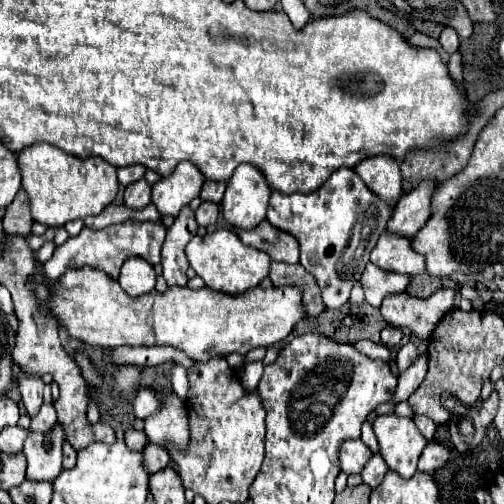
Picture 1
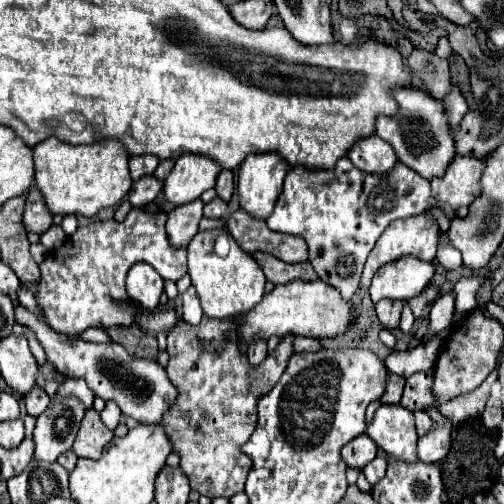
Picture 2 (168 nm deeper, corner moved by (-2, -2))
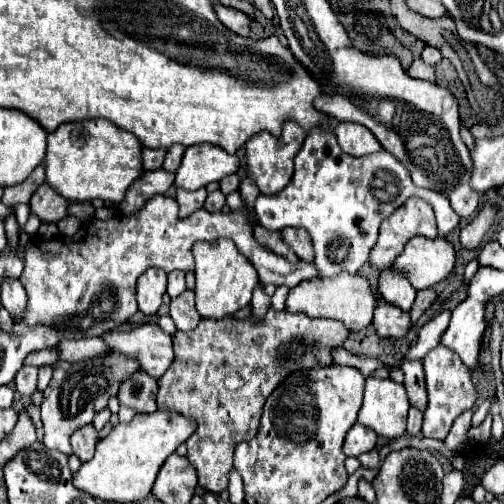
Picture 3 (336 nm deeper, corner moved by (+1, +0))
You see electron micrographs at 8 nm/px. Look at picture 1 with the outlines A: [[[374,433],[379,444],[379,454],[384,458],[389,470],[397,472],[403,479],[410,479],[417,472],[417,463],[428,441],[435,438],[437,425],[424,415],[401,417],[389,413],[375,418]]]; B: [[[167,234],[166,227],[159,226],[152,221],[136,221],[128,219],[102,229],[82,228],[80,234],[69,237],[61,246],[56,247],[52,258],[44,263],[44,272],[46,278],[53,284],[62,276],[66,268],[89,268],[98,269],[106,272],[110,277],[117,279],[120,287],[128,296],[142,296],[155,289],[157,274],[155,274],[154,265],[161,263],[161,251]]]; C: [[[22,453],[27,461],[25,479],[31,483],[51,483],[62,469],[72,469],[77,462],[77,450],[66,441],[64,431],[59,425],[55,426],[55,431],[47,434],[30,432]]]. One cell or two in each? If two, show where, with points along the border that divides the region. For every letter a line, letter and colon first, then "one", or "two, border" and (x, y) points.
A: two, border (413, 417), (412, 419), (417, 428), (429, 440)
B: two, border (152, 267), (142, 257), (130, 256), (120, 267), (117, 279)
C: two, border (65, 440), (61, 446), (61, 466), (63, 468)

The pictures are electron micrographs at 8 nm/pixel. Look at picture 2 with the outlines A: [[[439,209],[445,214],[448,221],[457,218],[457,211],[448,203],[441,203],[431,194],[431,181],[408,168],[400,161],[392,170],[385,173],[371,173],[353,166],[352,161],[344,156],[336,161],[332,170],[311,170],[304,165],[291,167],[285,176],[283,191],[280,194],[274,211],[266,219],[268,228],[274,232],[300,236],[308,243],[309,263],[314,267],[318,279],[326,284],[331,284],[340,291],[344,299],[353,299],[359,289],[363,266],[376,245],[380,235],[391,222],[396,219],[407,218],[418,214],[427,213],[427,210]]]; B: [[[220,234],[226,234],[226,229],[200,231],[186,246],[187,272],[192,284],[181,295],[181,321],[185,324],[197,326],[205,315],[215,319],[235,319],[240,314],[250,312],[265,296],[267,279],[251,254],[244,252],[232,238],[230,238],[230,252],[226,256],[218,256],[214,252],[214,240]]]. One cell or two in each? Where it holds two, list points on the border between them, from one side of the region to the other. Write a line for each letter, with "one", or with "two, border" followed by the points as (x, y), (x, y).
A: one
B: two, border (192, 285), (199, 300), (199, 306), (205, 314)

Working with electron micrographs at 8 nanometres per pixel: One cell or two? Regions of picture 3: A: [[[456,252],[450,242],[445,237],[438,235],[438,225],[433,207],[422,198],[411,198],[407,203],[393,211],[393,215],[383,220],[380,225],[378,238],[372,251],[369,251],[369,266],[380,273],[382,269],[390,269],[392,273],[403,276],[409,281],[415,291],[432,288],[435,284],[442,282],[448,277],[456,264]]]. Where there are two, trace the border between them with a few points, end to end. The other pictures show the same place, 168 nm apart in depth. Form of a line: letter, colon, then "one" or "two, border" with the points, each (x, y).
A: two, border (437, 234), (432, 239), (422, 235), (415, 235), (390, 263), (389, 267)

